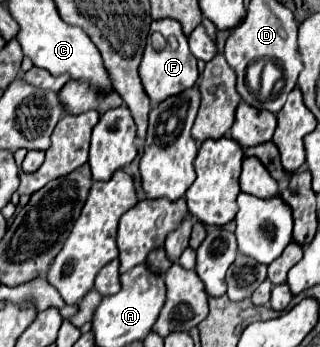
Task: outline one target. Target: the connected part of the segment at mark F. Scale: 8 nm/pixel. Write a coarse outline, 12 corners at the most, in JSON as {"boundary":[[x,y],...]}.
{"boundary":[[154,21],[140,63],[154,105],[198,81],[180,23]]}

